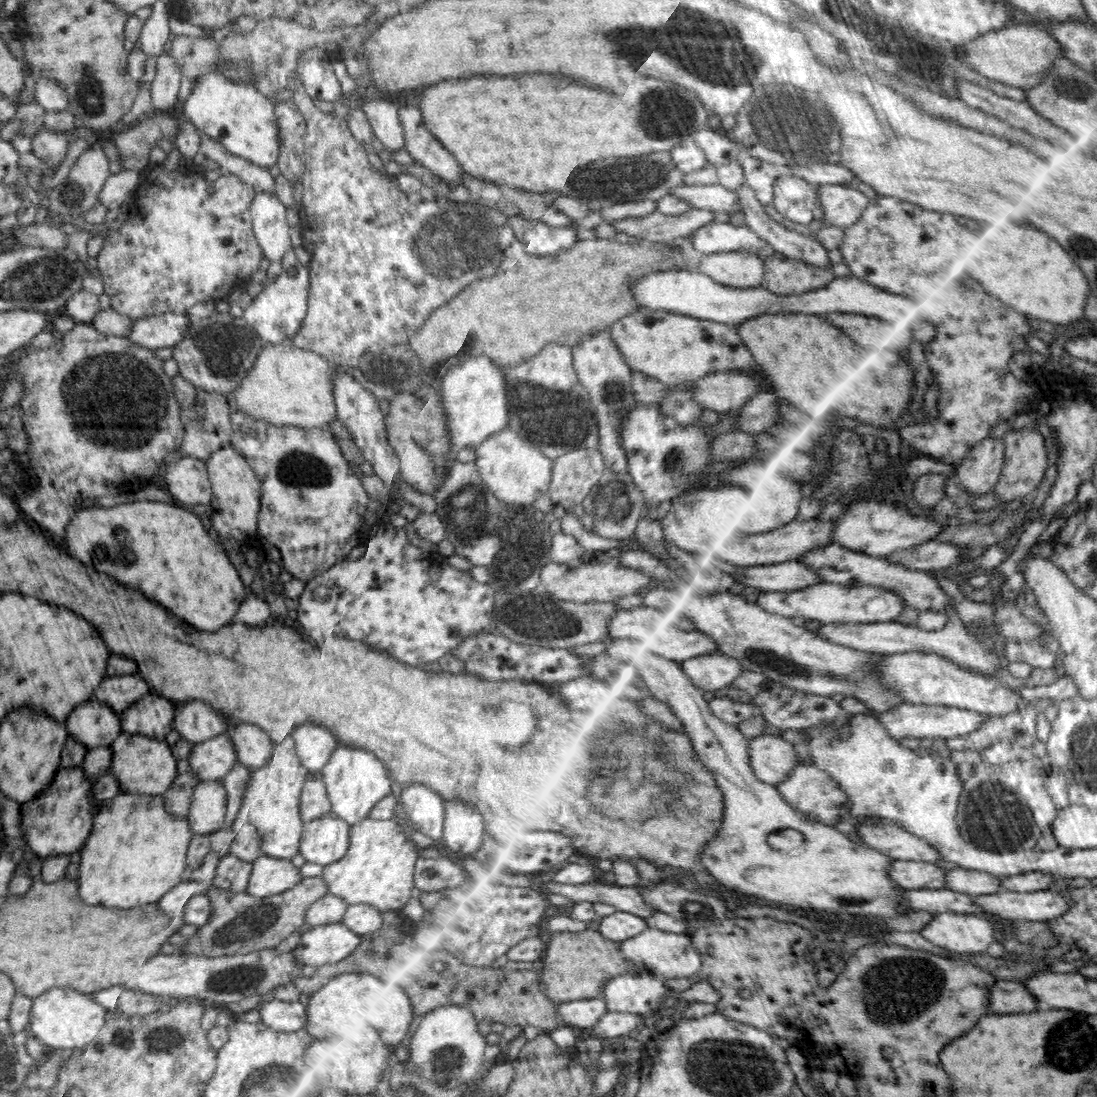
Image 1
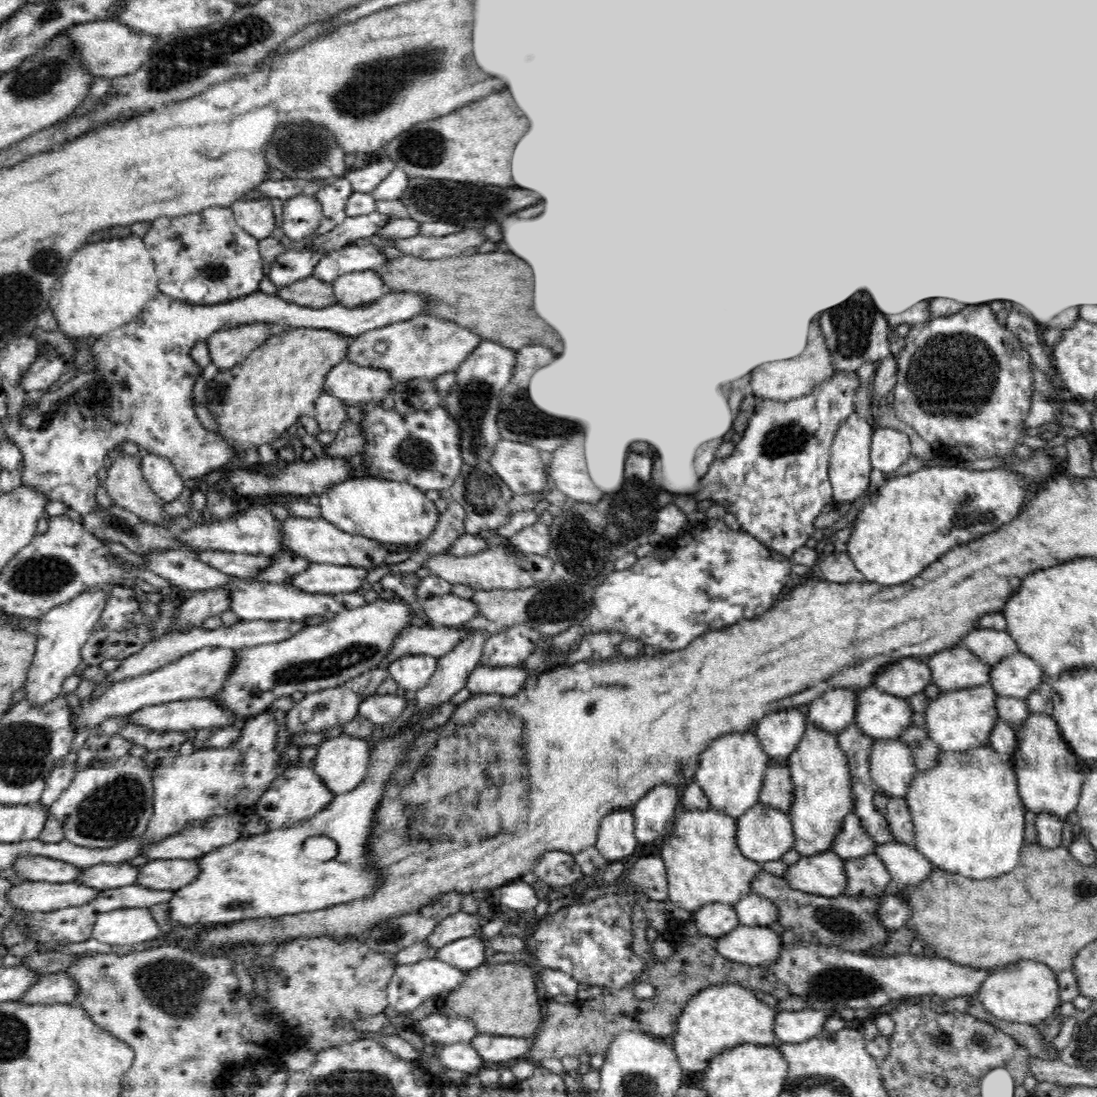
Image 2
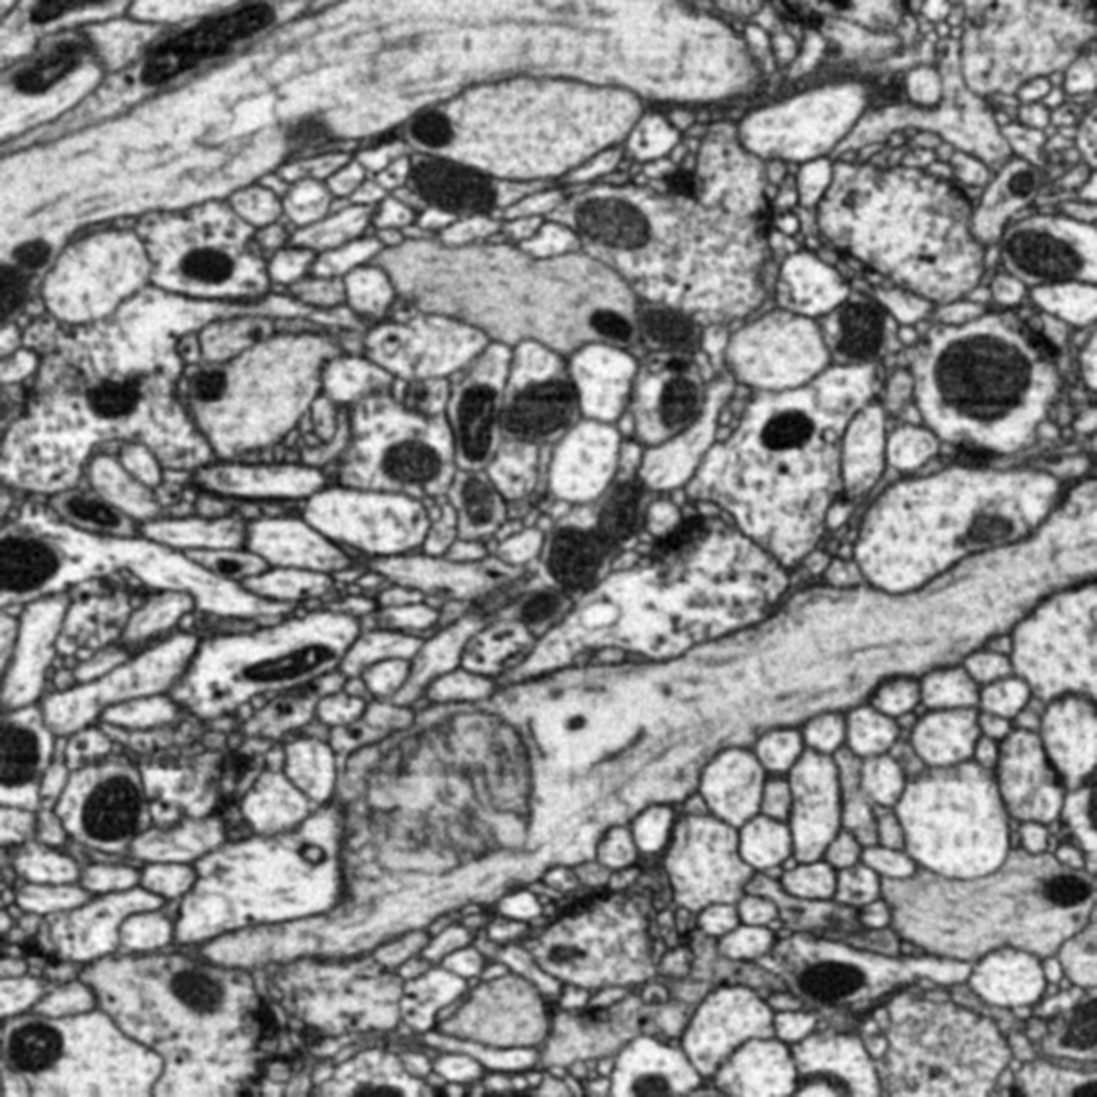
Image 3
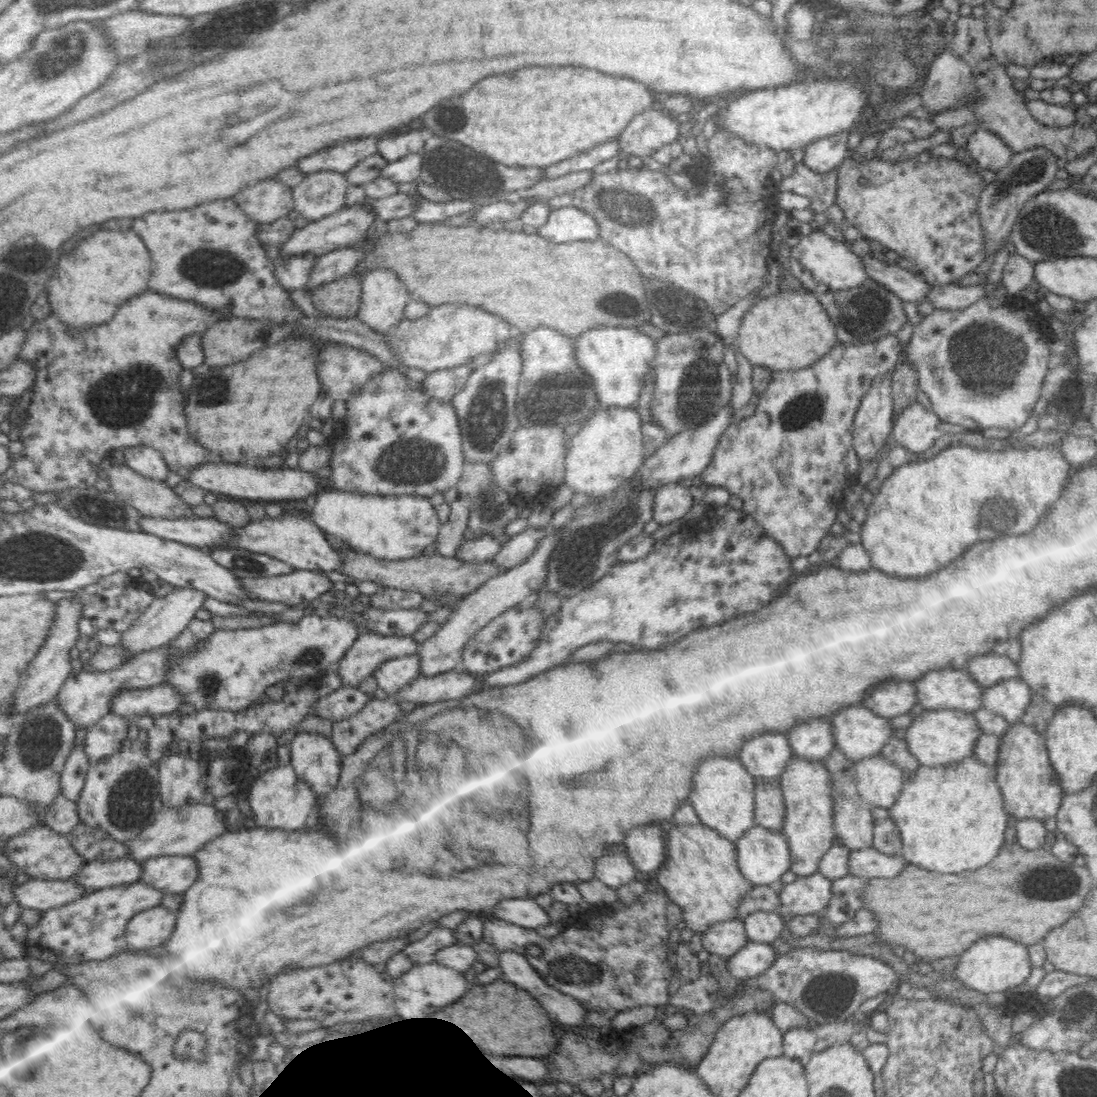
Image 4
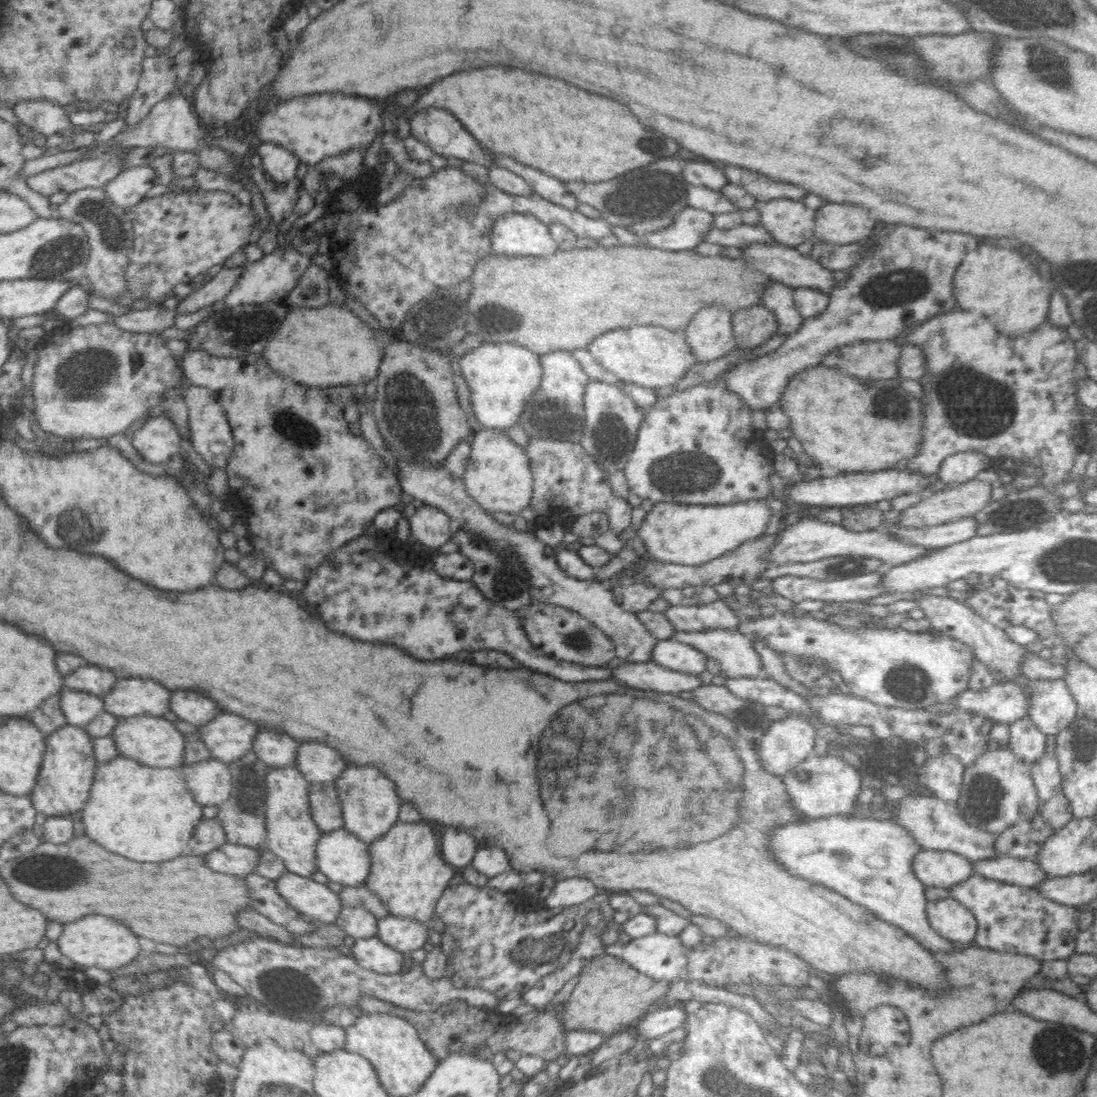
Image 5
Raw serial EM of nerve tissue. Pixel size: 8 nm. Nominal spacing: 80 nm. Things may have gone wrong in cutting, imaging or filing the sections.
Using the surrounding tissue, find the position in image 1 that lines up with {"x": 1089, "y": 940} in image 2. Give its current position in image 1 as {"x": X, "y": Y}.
{"x": 4, "y": 965}

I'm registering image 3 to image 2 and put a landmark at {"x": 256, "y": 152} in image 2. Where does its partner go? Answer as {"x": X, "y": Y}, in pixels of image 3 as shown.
{"x": 258, "y": 139}

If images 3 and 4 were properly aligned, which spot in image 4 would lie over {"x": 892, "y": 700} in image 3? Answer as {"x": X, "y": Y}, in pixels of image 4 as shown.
{"x": 891, "y": 703}

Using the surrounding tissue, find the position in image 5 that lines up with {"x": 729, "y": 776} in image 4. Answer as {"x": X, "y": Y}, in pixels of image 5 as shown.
{"x": 354, "y": 783}

